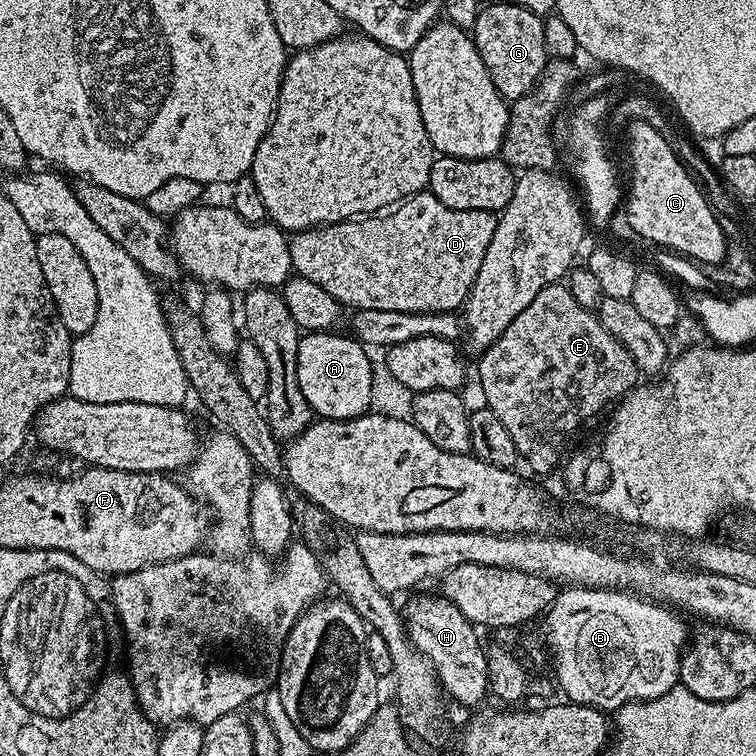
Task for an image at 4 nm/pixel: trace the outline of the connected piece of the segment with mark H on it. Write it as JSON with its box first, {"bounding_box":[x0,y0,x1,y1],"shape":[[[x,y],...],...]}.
{"bounding_box":[402,596,490,709],"shape":[[[432,596],[414,597],[413,600],[410,601],[408,605],[406,606],[403,605],[402,615],[404,618],[404,626],[408,630],[409,640],[411,640],[412,645],[414,645],[414,647],[418,649],[420,653],[422,653],[422,655],[424,655],[426,659],[428,659],[431,662],[432,669],[435,670],[437,678],[440,679],[441,689],[443,689],[443,691],[447,693],[447,695],[449,692],[449,694],[452,695],[453,698],[456,699],[458,703],[465,704],[465,706],[468,708],[473,707],[472,709],[475,709],[477,706],[480,706],[480,705],[475,706],[475,704],[482,703],[484,700],[484,695],[487,697],[489,695],[490,689],[488,686],[488,654],[485,645],[483,646],[480,645],[479,634],[481,635],[481,633],[478,631],[477,625],[471,624],[471,622],[469,622],[469,620],[467,620],[465,616],[462,614],[462,610],[458,610],[458,608],[453,604],[451,604],[451,602],[449,602],[448,600],[445,600],[443,598],[437,598],[437,600],[435,600],[435,598]]]}

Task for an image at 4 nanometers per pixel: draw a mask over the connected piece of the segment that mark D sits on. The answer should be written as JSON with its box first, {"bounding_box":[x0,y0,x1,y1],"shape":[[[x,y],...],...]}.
{"bounding_box":[288,190,497,312],"shape":[[[425,190],[416,193],[415,196],[408,197],[407,200],[395,205],[395,207],[385,211],[383,214],[369,214],[359,218],[343,220],[337,224],[321,224],[319,228],[307,228],[304,232],[295,233],[288,242],[290,246],[290,258],[292,259],[292,270],[297,276],[310,278],[310,282],[318,282],[318,286],[322,286],[322,290],[326,290],[326,294],[330,294],[341,306],[348,307],[349,304],[349,309],[352,310],[365,308],[366,310],[402,310],[403,312],[456,312],[463,305],[464,301],[468,299],[468,291],[474,286],[474,278],[478,278],[478,270],[482,270],[482,258],[486,258],[486,246],[490,246],[490,238],[494,238],[497,219],[497,213],[487,212],[486,210],[450,210],[450,206],[442,206],[442,202],[438,202],[438,198],[434,198],[432,192]]]}

